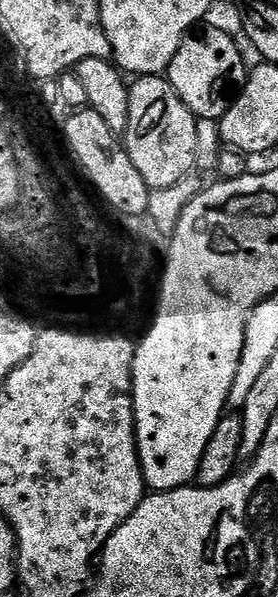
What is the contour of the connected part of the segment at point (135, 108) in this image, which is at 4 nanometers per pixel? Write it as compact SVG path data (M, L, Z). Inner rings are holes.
M139 76L130 83L125 145L129 160L152 191L173 188L195 170L197 119L166 77Z

